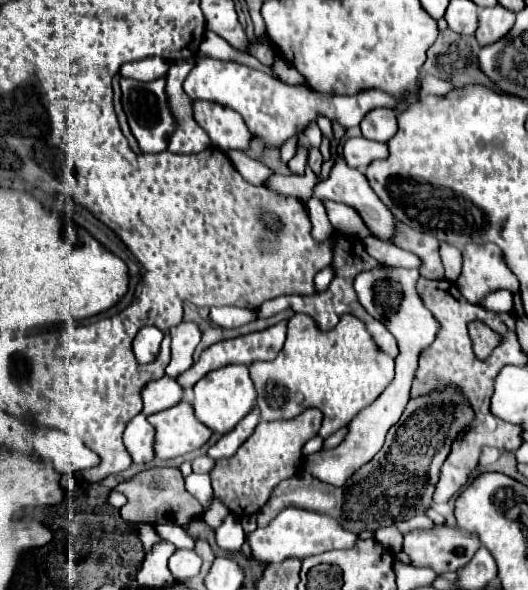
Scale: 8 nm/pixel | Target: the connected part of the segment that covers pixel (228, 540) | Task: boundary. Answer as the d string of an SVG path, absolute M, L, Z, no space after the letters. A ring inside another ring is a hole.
M233 513L223 521L223 525L215 531L215 535L217 535L217 545L223 551L239 551L245 541L245 531Z

